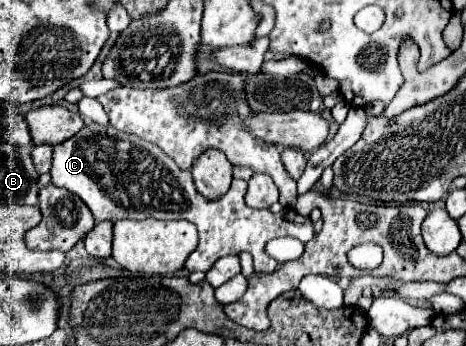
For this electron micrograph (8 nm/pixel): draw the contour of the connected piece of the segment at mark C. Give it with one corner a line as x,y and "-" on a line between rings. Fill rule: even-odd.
88,124
66,142
56,144
50,176
54,186
78,194
92,210
96,222
116,222
122,218
142,220
150,214
158,220
184,218
196,224
200,240
196,250
186,258
186,268
190,272
208,272
218,258
244,250
252,254
254,270
258,274
274,272
277,261
264,252
264,244
268,240
278,236
294,236
302,242
308,242
316,234
310,216
302,216
294,208
282,210
280,214
248,208
244,202
248,188
244,180
234,180
230,190
218,200
204,198
196,192
190,172
180,170
176,162
158,146
112,126

